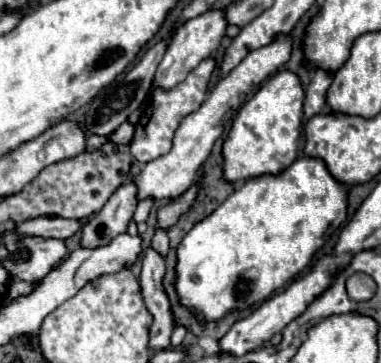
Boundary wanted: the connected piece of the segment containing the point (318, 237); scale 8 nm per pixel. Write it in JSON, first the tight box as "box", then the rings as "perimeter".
{"box":[177,156,347,320],"perimeter":[[[301,156],[297,158],[291,166],[287,166],[281,174],[263,174],[263,176],[257,176],[257,178],[249,178],[245,184],[237,186],[237,190],[211,214],[207,216],[207,220],[201,220],[199,224],[195,224],[195,228],[191,228],[191,232],[181,240],[179,248],[177,248],[177,292],[179,292],[179,298],[181,298],[181,304],[189,306],[197,316],[199,320],[219,320],[223,316],[227,316],[231,310],[247,310],[247,308],[253,308],[255,304],[267,300],[275,288],[281,288],[285,286],[285,282],[289,282],[291,278],[295,278],[301,270],[305,270],[313,256],[323,248],[325,240],[325,232],[329,228],[329,224],[341,214],[341,212],[347,212],[347,196],[339,196],[343,192],[343,184],[339,184],[339,180],[335,180],[325,162],[321,158],[309,158],[309,156]]]}

